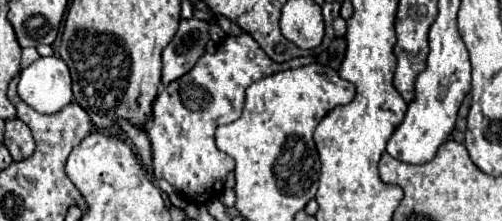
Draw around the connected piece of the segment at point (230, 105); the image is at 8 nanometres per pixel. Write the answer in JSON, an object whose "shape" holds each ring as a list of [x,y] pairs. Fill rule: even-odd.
{"shape":[[[249,33],[227,37],[215,53],[199,57],[187,75],[171,81],[153,101],[153,121],[147,135],[153,147],[155,179],[167,179],[189,203],[211,203],[221,195],[227,173],[235,169],[235,161],[215,147],[217,125],[239,119],[245,103],[245,89],[251,83],[275,71],[303,67],[313,61],[313,57],[295,57],[287,63],[275,63]]]}

